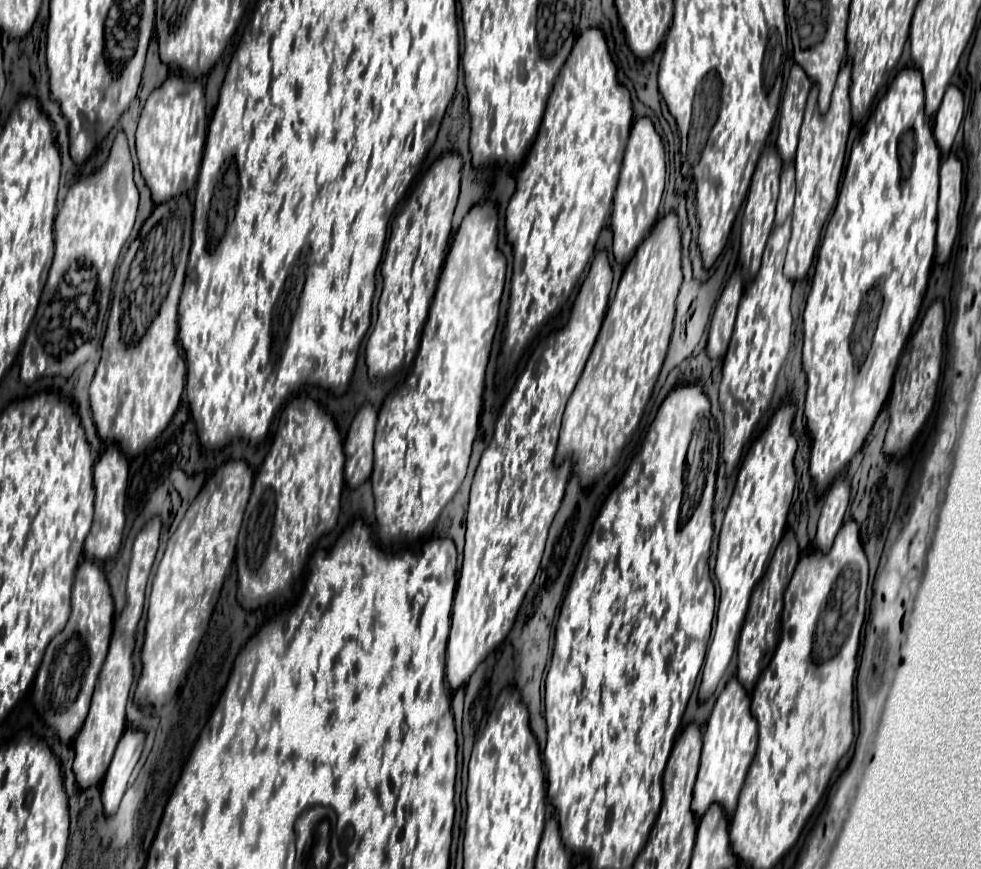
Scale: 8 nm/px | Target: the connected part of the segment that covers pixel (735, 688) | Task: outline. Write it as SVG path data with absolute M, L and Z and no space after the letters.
M732 677L724 687L724 691L720 693L714 711L710 715L708 727L704 731L702 761L700 761L700 771L698 771L694 801L692 801L692 811L698 819L702 819L702 813L706 813L706 809L712 803L722 805L724 811L730 815L734 813L738 805L740 789L744 785L746 773L756 753L756 743L758 743L758 725L750 713L750 697L746 689L738 683L738 679Z

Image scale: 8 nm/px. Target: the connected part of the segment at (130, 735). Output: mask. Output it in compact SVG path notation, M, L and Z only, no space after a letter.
M126 729L114 753L114 761L110 763L110 769L102 781L102 803L106 817L112 817L118 811L120 799L126 793L128 779L140 759L142 749L144 749L144 733Z

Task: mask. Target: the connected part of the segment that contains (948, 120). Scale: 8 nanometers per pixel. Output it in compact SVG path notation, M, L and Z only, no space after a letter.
M950 85L946 89L944 101L938 109L936 123L934 123L934 139L936 139L942 155L950 153L962 119L964 119L964 95L960 93L958 87Z

